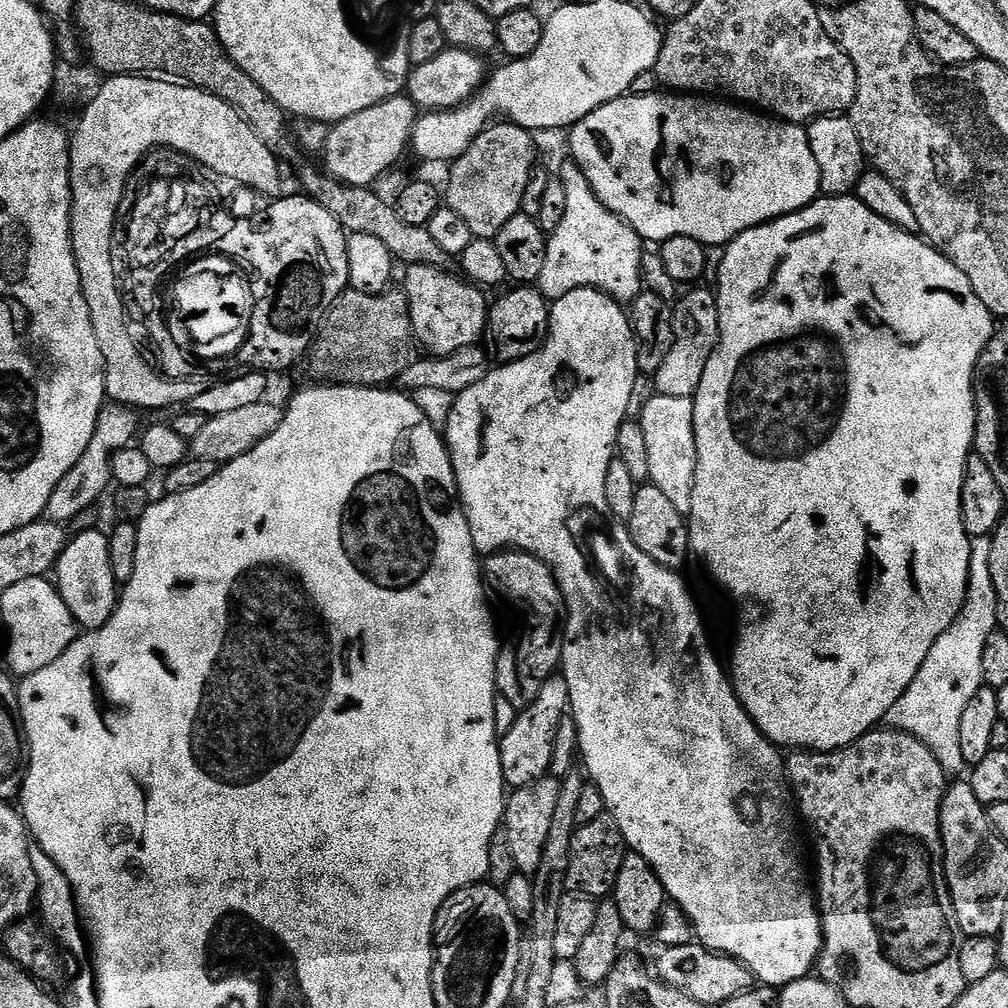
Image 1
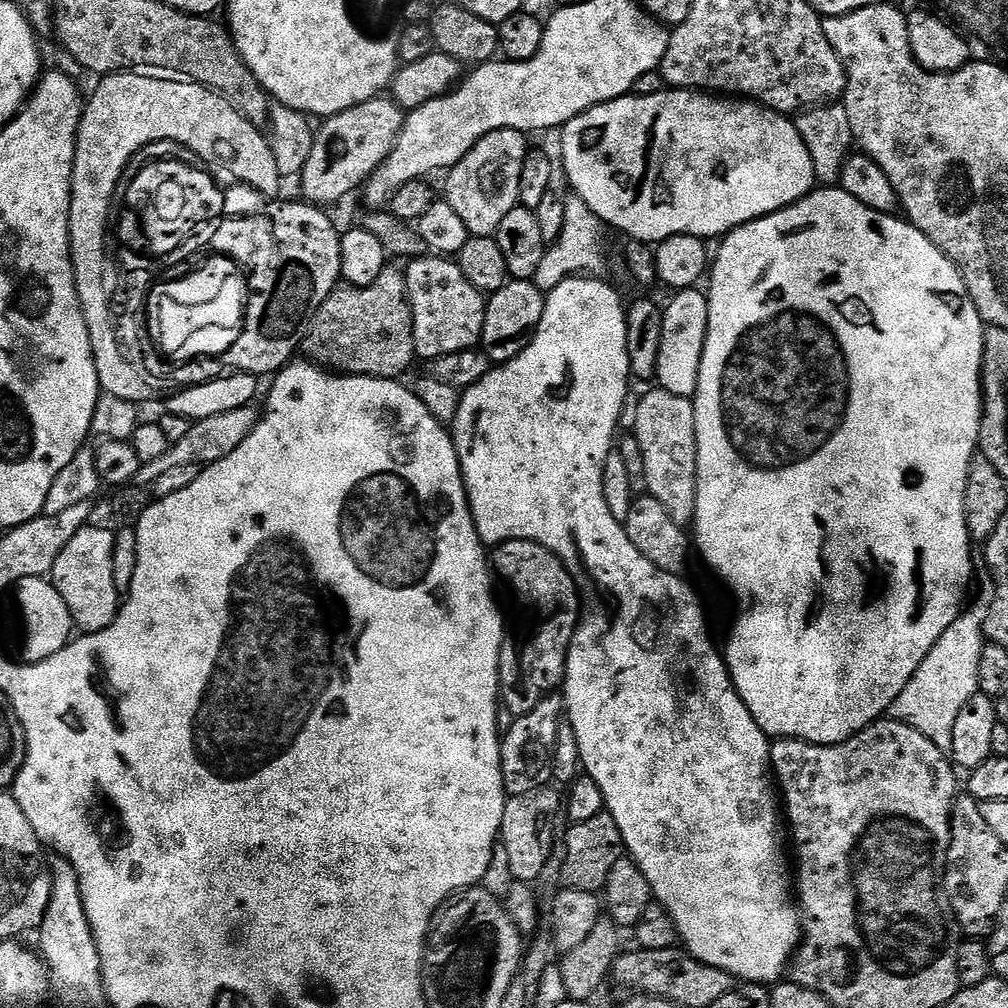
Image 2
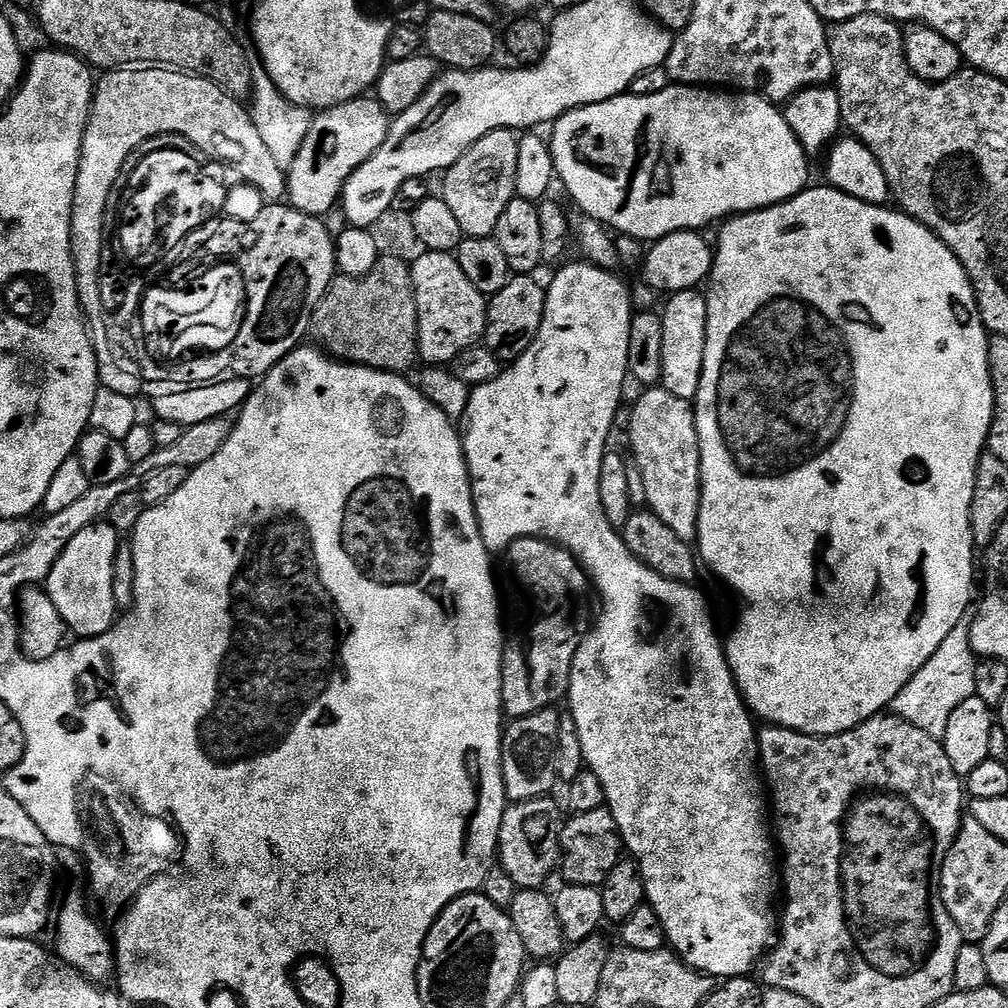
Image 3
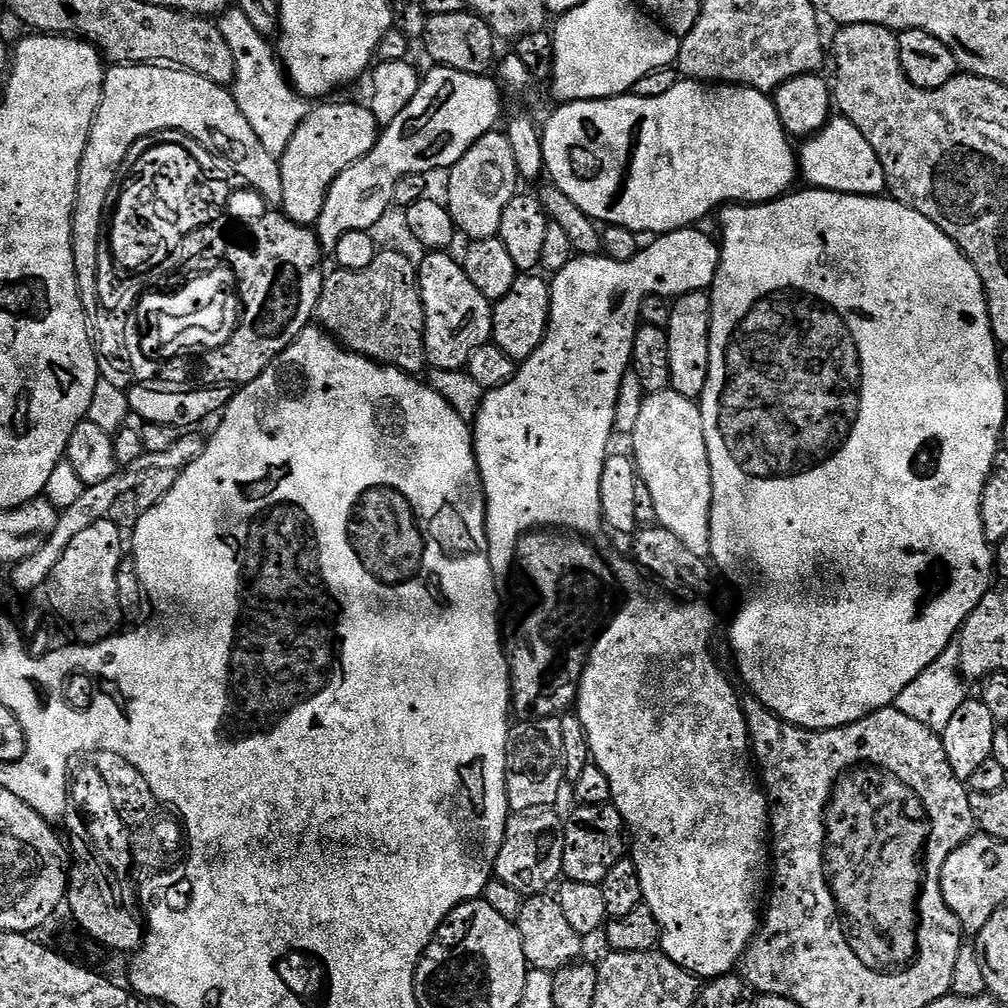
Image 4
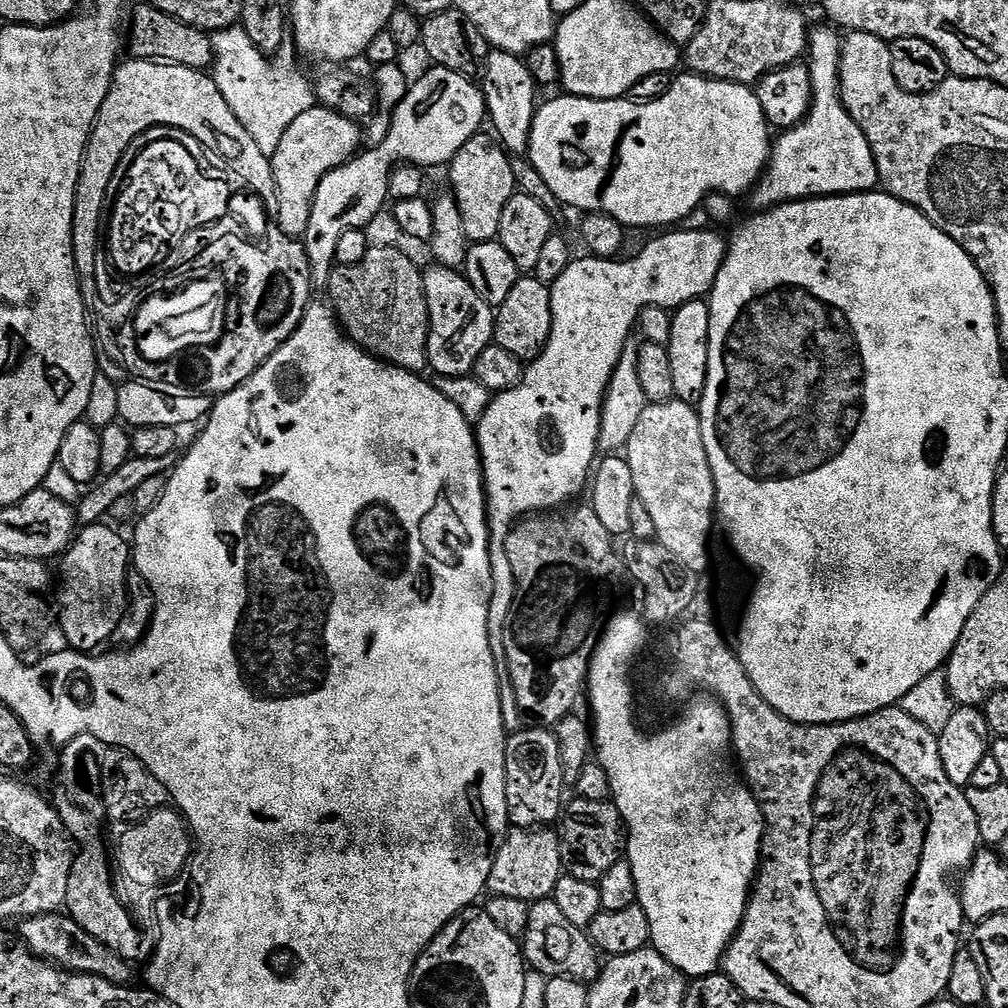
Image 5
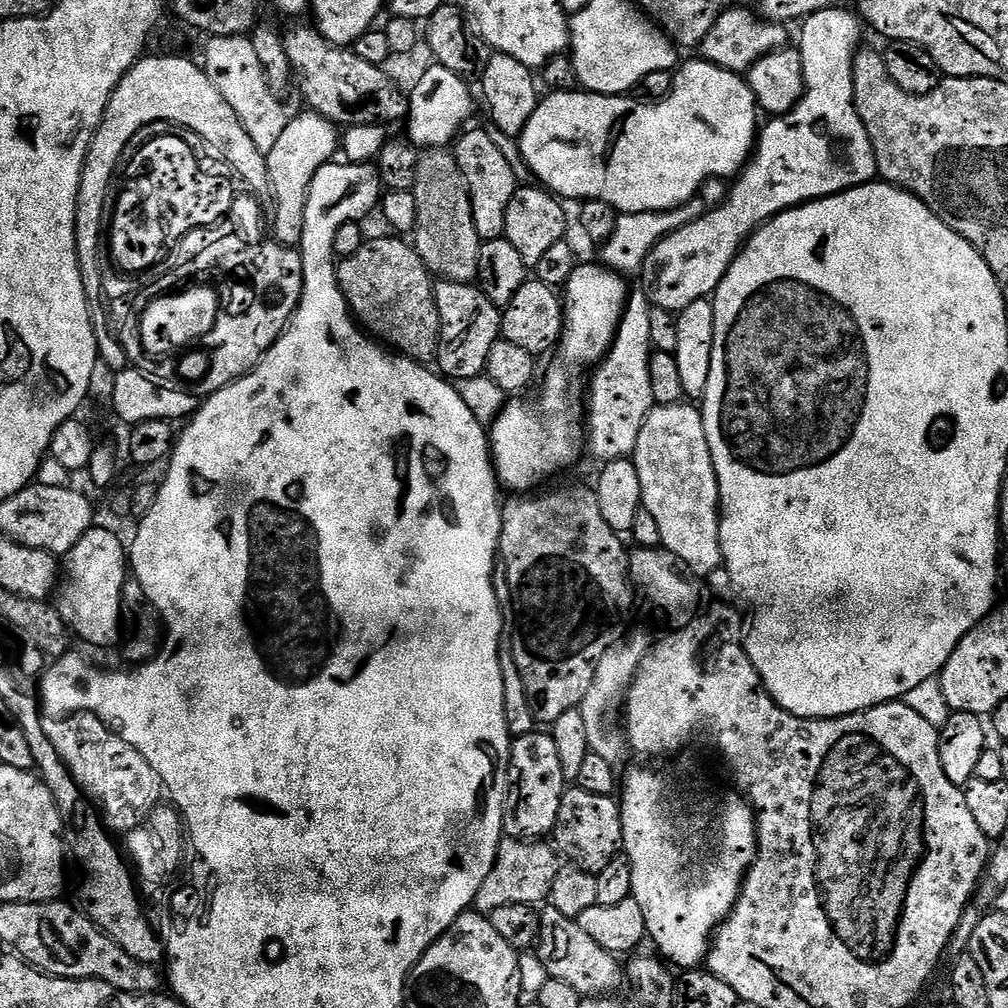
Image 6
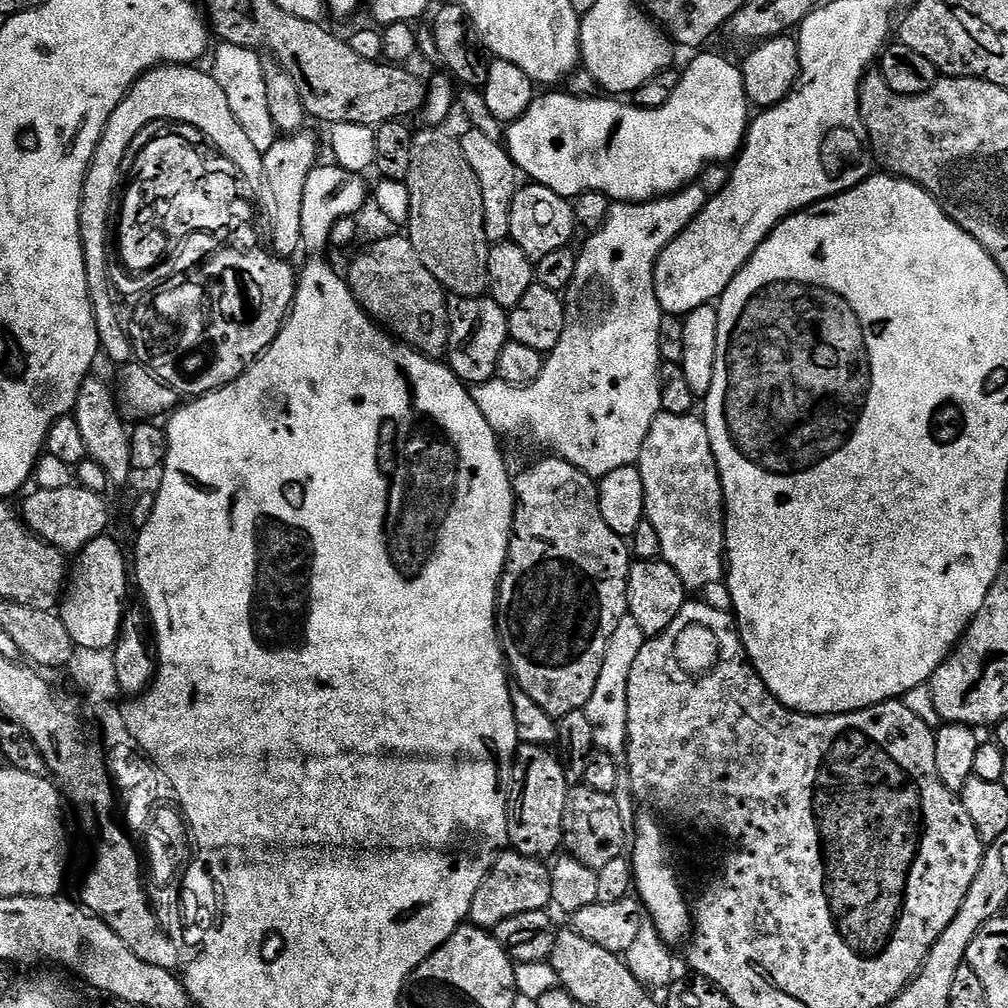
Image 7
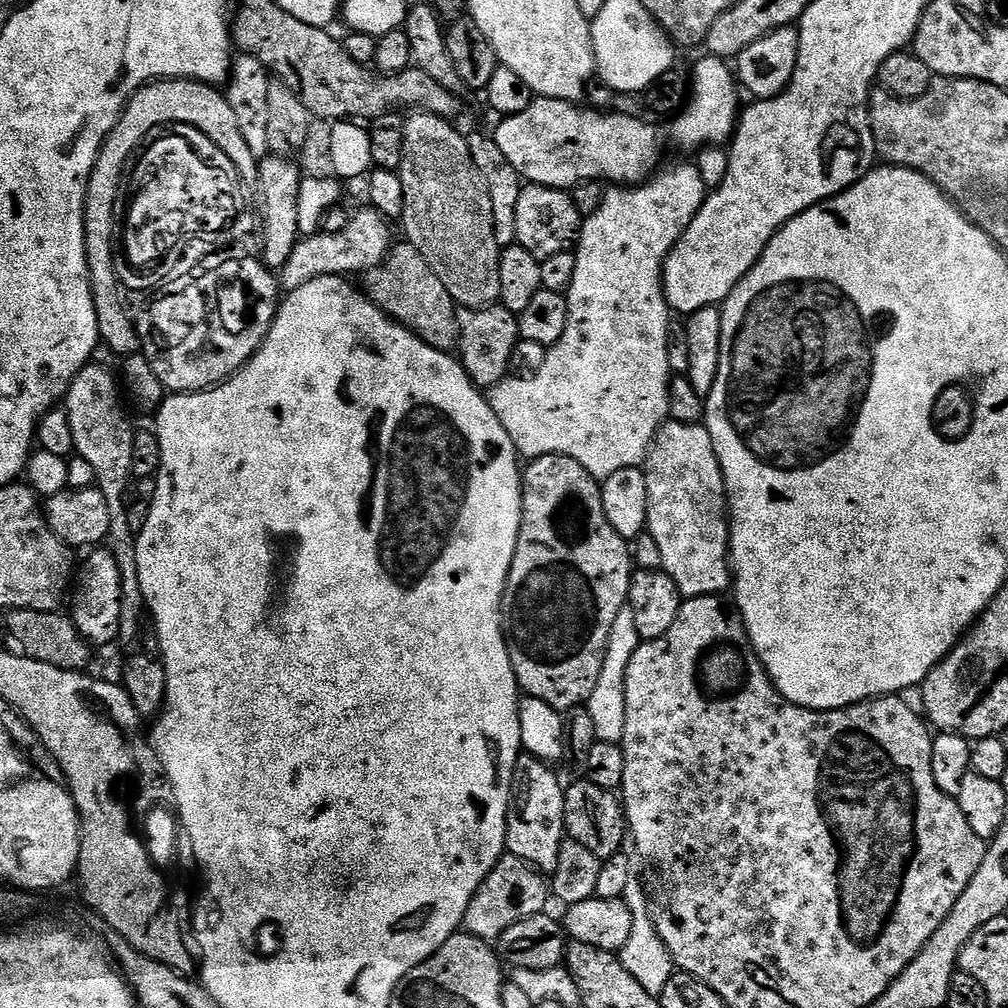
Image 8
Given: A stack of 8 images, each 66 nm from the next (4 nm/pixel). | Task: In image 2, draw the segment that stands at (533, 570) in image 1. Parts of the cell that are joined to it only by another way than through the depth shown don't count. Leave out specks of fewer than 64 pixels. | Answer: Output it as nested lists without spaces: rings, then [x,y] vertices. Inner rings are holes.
[[[507,540],[504,544],[495,545],[490,564],[495,575],[499,579],[501,576],[512,587],[513,594],[524,603],[520,608],[520,628],[524,632],[509,631],[500,651],[500,700],[503,707],[504,704],[508,707],[509,717],[515,718],[534,710],[538,702],[553,695],[563,685],[568,647],[582,611],[582,600],[578,595],[578,580],[572,569],[567,568],[549,548],[535,544],[532,540]]]

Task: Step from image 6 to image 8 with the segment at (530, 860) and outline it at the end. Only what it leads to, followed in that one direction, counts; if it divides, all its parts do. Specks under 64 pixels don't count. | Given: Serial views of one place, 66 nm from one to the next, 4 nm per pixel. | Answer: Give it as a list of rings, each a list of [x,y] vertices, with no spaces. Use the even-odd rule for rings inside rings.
[[[505,854],[500,857],[492,873],[484,879],[482,886],[478,886],[464,915],[463,931],[478,937],[479,940],[499,941],[501,934],[510,930],[514,922],[541,915],[547,909],[544,907],[548,900],[550,901],[549,881],[522,858]]]

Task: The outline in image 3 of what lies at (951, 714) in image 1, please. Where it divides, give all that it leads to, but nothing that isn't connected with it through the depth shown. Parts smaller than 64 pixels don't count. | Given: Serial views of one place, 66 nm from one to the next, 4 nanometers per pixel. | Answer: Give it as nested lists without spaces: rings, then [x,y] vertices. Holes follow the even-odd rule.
[[[963,623],[946,634],[942,646],[938,646],[930,662],[926,662],[926,666],[922,666],[922,670],[918,670],[918,674],[914,674],[914,678],[910,678],[910,682],[906,682],[902,691],[893,698],[891,715],[910,722],[910,726],[918,726],[918,730],[926,730],[926,734],[943,738],[950,723],[950,714],[954,714],[966,698],[976,694],[974,674],[978,657],[972,651],[969,629],[969,625]]]

